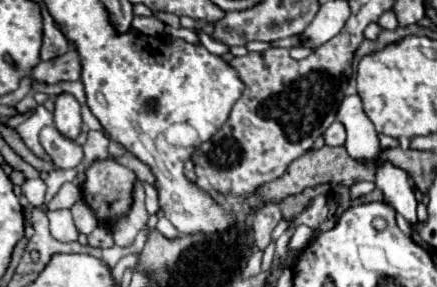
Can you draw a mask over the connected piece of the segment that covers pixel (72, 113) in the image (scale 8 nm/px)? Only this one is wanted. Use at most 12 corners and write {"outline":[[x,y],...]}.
{"outline":[[73,94],[55,96],[55,126],[65,138],[81,132]]}

